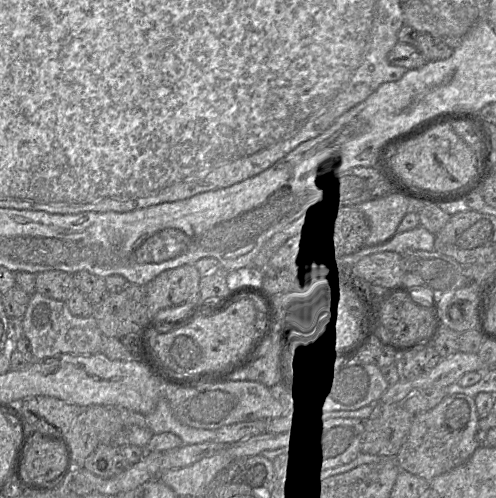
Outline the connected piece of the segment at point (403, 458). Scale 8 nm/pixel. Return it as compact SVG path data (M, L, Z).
M464 394L448 395L432 410L414 416L409 434L395 458L401 471L430 482L465 463L478 448L476 433L480 418L475 398Z

